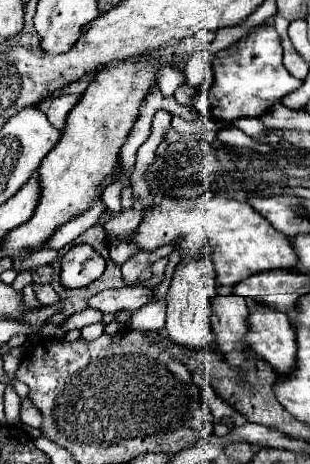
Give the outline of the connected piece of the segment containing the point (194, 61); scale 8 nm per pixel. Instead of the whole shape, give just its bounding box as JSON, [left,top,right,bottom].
[186,52,214,88]

